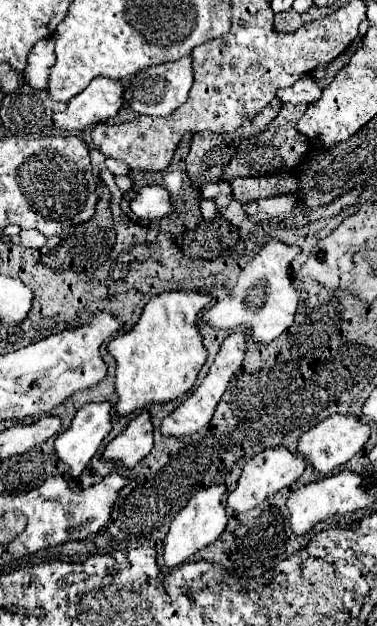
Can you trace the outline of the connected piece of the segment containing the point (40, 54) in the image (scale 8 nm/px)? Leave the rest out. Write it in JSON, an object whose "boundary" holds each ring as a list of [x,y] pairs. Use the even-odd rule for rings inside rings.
{"boundary":[[[48,37],[36,43],[28,55],[28,67],[24,71],[24,79],[28,81],[28,85],[34,89],[48,89],[48,75],[54,63],[56,63],[54,39]]]}

